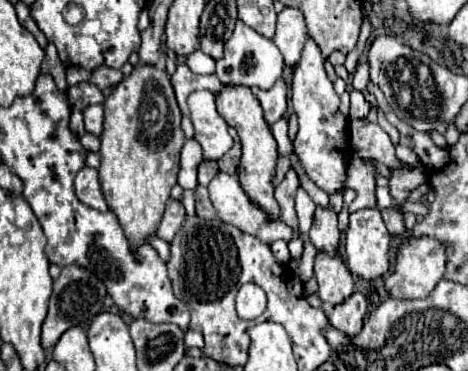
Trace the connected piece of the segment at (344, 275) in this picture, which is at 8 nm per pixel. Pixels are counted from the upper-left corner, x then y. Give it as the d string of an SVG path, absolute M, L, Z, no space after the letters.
M319 253L315 259L315 277L319 281L319 299L325 309L333 309L341 301L349 299L355 291L353 277L339 255Z

